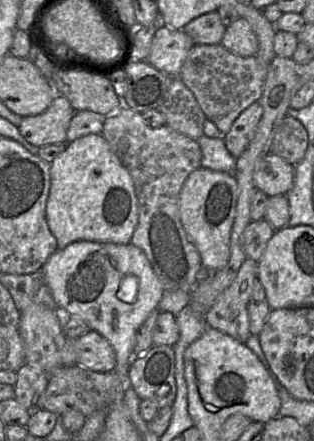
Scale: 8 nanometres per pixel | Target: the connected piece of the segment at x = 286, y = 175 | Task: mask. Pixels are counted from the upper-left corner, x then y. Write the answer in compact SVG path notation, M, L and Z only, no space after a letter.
M267 153L256 164L253 183L269 197L286 195L294 181L294 166L284 158Z

